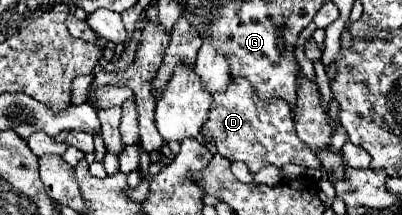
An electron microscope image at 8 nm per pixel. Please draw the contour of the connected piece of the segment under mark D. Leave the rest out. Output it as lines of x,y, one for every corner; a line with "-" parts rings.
231,78
225,92
213,96
213,108
209,122
203,124
205,138
217,138
217,152
227,160
245,162
251,172
259,172
265,166
283,168
285,164
299,164
305,168
319,168
319,162
313,154
305,154
305,144
299,144
299,138
293,130
291,106
285,100
261,100
257,92
245,78

